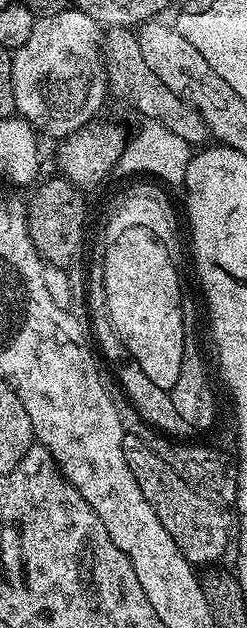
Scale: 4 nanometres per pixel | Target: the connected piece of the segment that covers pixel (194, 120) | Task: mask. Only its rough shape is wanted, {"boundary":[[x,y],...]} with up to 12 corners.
{"boundary":[[109,28],[108,87],[143,120],[202,145],[204,117],[172,93],[131,28]]}

